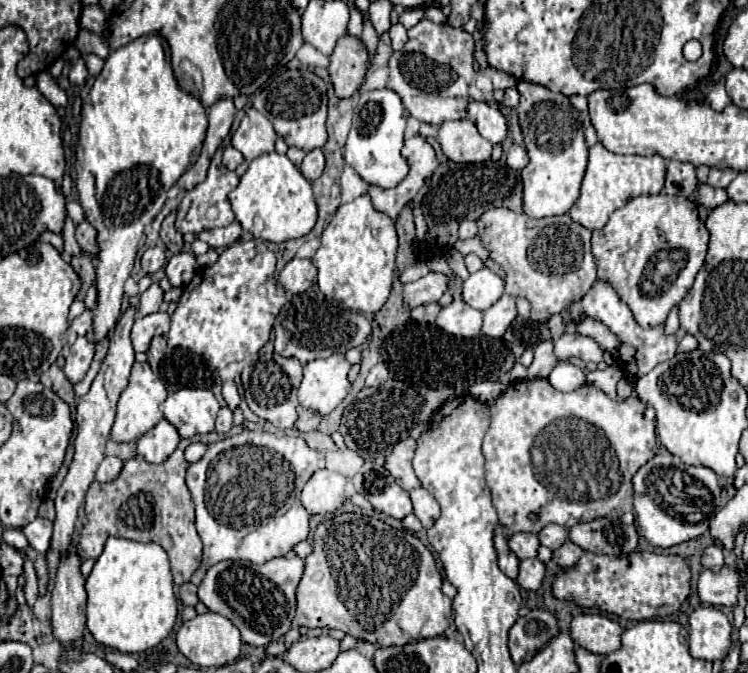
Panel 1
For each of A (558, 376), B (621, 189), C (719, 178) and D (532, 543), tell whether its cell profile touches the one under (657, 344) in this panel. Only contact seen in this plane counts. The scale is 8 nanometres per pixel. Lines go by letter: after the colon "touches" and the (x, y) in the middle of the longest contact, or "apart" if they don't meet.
A: apart
B: apart
C: apart
D: apart

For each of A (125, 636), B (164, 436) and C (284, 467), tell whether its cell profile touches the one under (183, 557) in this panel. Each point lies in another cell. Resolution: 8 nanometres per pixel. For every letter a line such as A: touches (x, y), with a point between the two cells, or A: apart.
A: touches (144, 542)
B: touches (156, 464)
C: touches (194, 522)

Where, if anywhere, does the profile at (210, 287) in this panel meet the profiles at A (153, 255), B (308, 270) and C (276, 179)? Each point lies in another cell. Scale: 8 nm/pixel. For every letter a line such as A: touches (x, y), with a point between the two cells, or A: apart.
A: apart
B: touches (282, 286)
C: touches (260, 238)

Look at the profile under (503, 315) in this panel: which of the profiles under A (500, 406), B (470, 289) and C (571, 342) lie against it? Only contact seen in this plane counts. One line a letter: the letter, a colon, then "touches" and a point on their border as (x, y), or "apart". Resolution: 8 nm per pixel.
A: apart
B: touches (494, 303)
C: apart

